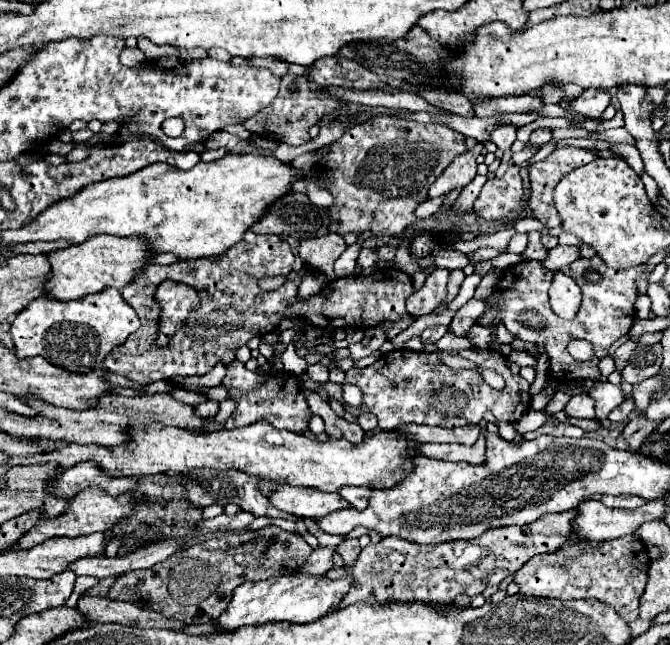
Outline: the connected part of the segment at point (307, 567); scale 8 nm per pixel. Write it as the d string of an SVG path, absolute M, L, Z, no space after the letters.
M318 548L310 554L308 562L298 570L298 572L304 572L308 576L322 576L326 574L330 568L332 568L332 554L334 554L334 548Z

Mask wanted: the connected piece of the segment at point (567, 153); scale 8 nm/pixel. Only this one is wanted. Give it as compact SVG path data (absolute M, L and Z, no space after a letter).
M556 148L548 158L536 162L530 166L530 184L532 194L528 200L528 206L546 228L560 226L560 216L556 212L552 190L560 182L564 174L570 170L588 164L596 158L594 152L582 150L582 148Z

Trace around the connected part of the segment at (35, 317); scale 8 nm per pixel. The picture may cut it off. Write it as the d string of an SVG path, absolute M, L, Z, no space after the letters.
M108 288L96 294L88 294L82 296L78 300L72 302L60 302L60 300L52 300L52 298L38 298L32 300L12 322L10 334L16 346L16 356L18 358L30 358L30 356L42 356L46 358L50 364L60 366L64 370L70 372L88 372L88 370L96 370L102 368L104 358L108 356L108 352L116 346L120 346L136 328L140 326L138 314L132 310L132 306L128 306L120 294L120 290L116 288Z

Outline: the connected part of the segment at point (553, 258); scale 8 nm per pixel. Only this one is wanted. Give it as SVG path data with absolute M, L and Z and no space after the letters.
M556 246L556 248L548 250L548 256L544 258L542 266L552 272L558 272L560 268L572 264L578 258L580 258L580 252L576 246Z

